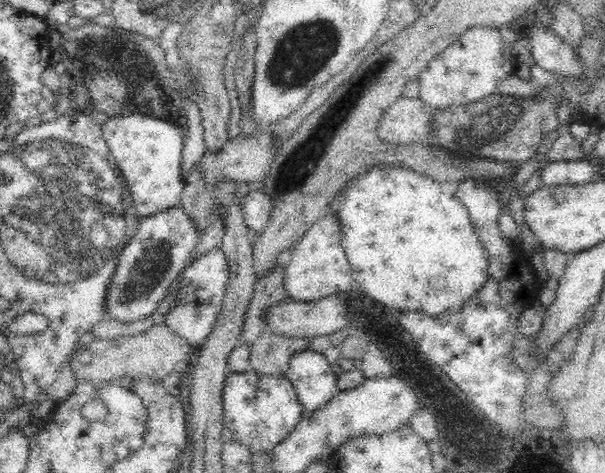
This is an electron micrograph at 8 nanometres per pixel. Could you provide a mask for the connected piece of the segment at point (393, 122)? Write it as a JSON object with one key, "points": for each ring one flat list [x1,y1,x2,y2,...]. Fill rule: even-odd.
{"points":[[398,97,380,118,380,139,391,148,428,139,435,123,431,121,434,113,426,109,428,106,419,97]]}

